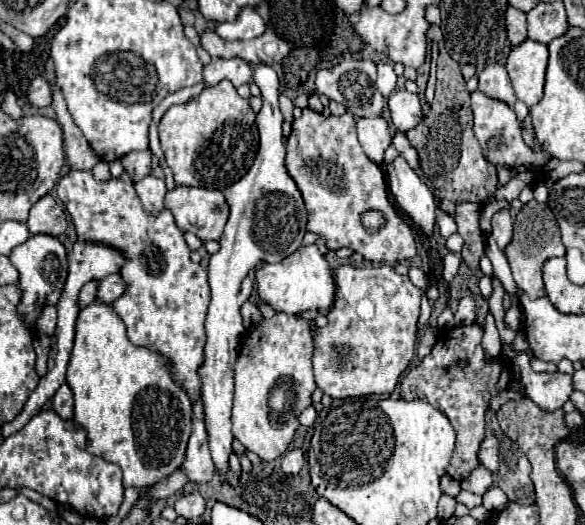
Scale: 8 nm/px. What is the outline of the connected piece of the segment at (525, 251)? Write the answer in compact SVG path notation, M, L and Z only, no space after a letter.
M531 199L529 203L523 205L523 209L515 217L513 239L505 247L505 255L511 265L517 287L533 299L543 297L545 289L543 289L543 281L541 281L541 265L553 255L565 255L565 247L563 247L561 235L559 235L559 225L547 205L541 205L535 199Z

